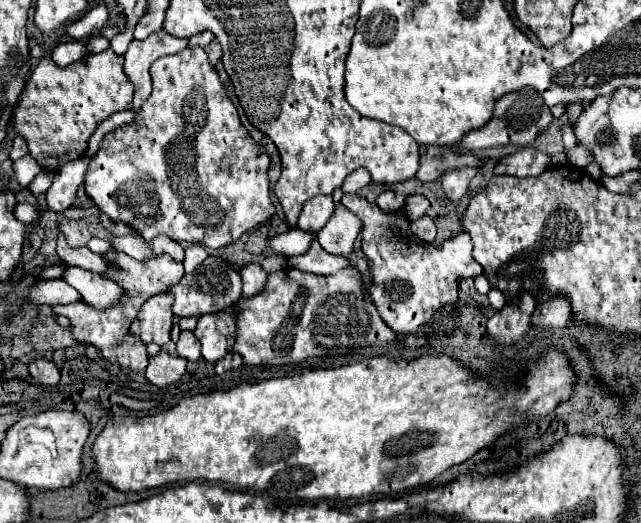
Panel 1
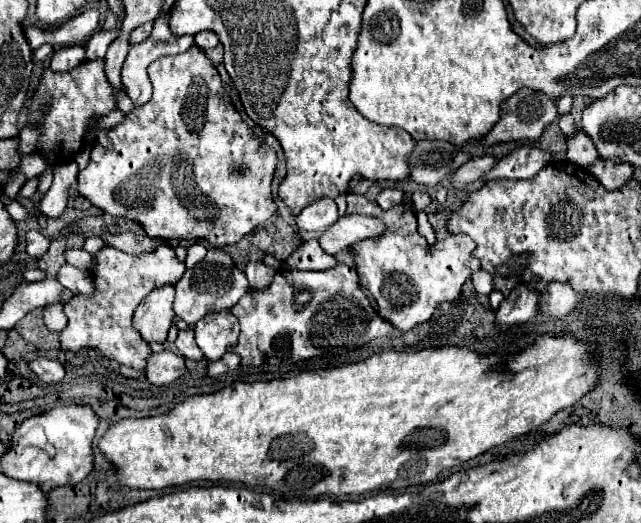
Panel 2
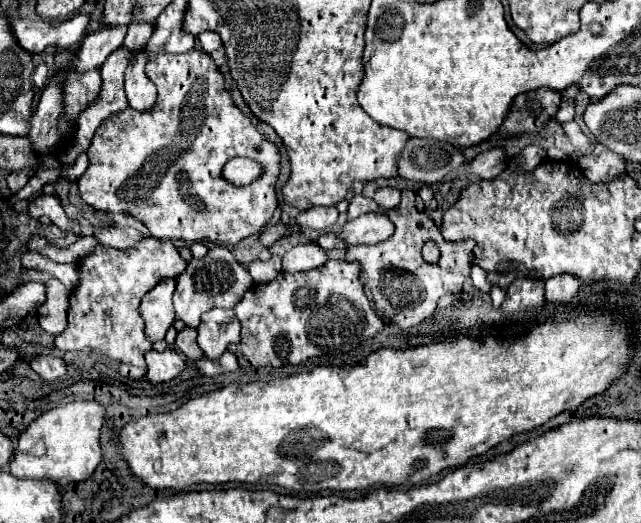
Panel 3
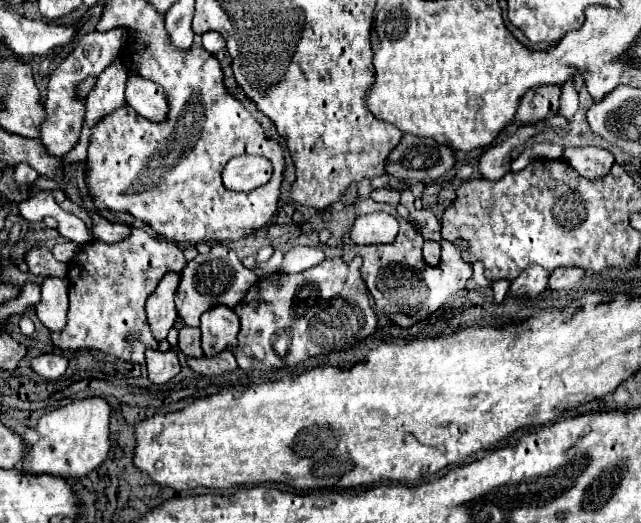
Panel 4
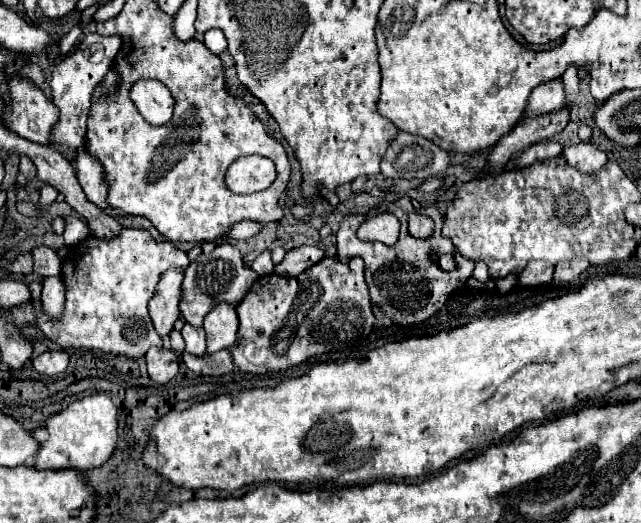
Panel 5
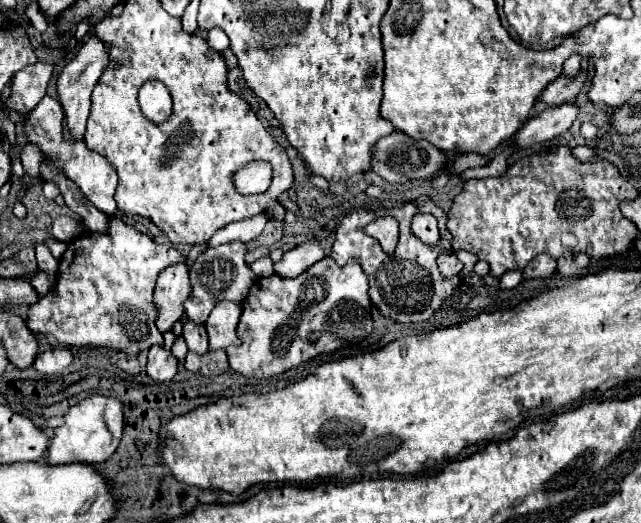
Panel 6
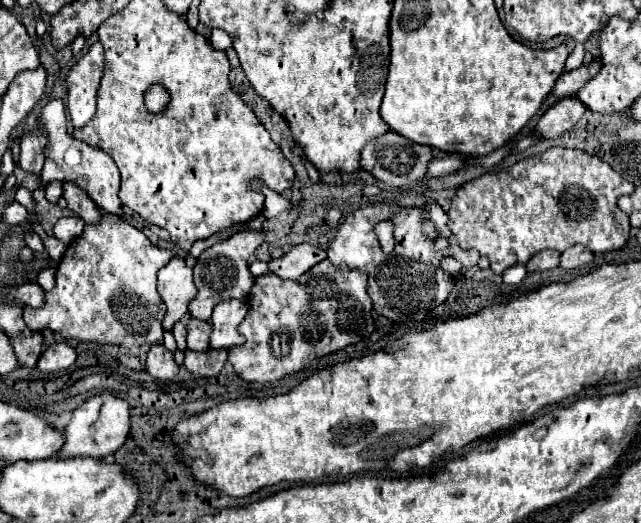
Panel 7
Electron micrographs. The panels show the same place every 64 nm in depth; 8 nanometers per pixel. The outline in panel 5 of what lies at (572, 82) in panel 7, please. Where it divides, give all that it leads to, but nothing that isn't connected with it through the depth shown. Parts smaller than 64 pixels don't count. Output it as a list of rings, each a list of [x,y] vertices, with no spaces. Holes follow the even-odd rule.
[[[560,80],[540,84],[532,90],[524,116],[542,116],[564,108],[564,86]]]

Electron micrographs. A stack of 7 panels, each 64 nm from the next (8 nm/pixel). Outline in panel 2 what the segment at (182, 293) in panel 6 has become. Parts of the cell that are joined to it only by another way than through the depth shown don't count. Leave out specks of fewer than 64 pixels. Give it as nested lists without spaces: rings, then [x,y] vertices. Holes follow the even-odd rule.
[[[174,286],[158,288],[146,296],[146,300],[134,312],[132,326],[140,332],[146,342],[164,344],[168,338],[168,330],[174,322]]]

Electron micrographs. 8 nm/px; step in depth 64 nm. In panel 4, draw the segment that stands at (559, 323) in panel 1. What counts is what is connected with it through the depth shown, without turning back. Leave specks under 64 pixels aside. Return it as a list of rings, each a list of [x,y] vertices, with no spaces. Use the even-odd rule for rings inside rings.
[[[558,268],[556,272],[550,274],[548,288],[552,292],[570,292],[578,286],[582,276],[584,276],[584,272],[578,268]]]

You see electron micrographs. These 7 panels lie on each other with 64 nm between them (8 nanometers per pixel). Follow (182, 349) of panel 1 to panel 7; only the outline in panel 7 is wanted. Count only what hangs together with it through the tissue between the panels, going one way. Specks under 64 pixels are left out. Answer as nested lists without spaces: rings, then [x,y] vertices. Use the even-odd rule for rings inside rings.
[[[190,318],[186,324],[186,330],[188,330],[188,348],[190,350],[202,352],[202,350],[210,348],[210,330],[212,328],[208,322]]]

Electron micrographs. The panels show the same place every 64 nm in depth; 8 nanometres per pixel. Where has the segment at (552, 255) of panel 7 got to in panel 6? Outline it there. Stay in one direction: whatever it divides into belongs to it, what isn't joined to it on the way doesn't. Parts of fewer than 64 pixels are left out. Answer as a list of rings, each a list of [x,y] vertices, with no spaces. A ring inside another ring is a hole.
[[[536,256],[524,270],[522,276],[524,280],[532,280],[532,278],[550,278],[556,272],[556,260],[552,260],[550,256]]]

